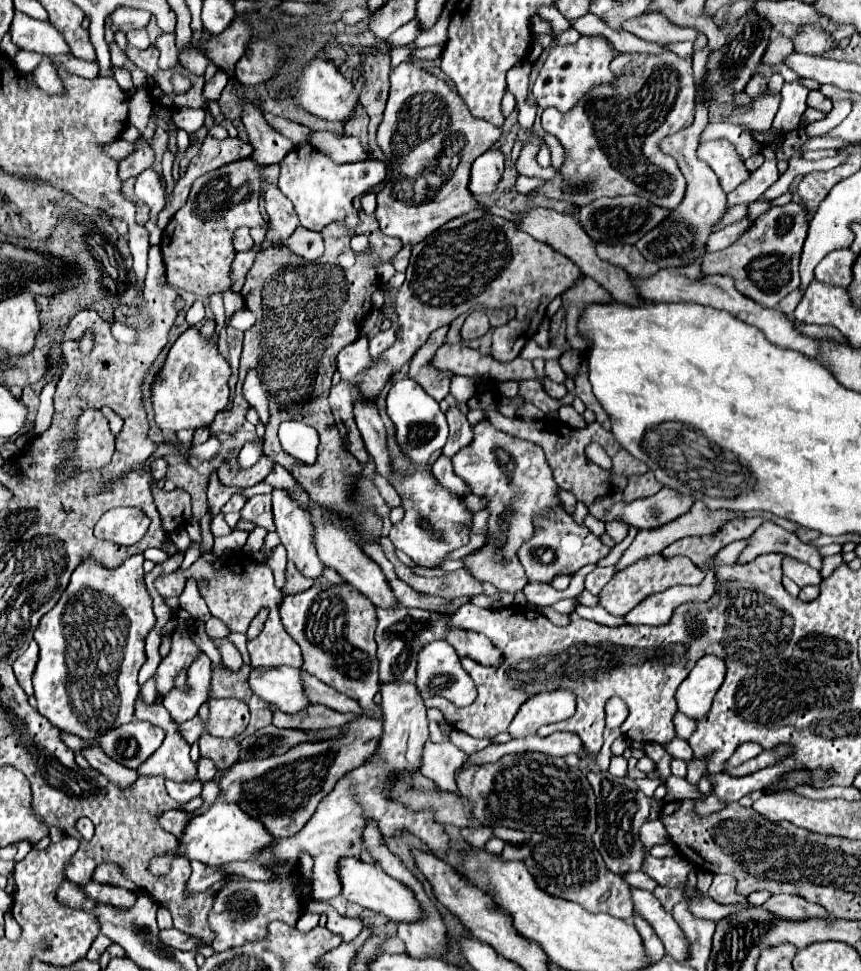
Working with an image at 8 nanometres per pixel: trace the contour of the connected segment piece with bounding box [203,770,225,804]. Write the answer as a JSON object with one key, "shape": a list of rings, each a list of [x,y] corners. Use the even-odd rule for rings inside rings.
{"shape":[[[219,770],[213,780],[209,780],[209,782],[203,784],[203,800],[205,800],[205,804],[211,804],[211,802],[217,800],[217,796],[219,796],[219,778],[221,778],[223,772],[225,770]]]}

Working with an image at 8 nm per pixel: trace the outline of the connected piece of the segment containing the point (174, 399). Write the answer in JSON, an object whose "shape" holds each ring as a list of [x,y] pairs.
{"shape":[[[197,326],[187,328],[171,346],[167,362],[153,384],[155,422],[161,430],[179,432],[187,428],[209,426],[217,412],[225,410],[229,402],[231,368],[217,350],[217,338],[203,338]]]}

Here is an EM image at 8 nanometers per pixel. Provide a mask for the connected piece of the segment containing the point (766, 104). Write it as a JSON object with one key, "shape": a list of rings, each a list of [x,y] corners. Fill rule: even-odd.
{"shape":[[[765,90],[765,94],[761,94],[761,98],[751,98],[751,110],[743,110],[739,106],[733,108],[733,124],[747,124],[749,130],[771,130],[773,124],[773,116],[779,110],[779,102],[781,102],[781,94],[773,94],[769,90]]]}

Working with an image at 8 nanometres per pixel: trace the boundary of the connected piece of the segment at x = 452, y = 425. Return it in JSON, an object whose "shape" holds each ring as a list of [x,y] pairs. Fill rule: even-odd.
{"shape":[[[449,406],[445,414],[447,414],[447,422],[449,422],[449,440],[443,446],[443,454],[451,458],[453,454],[457,454],[463,446],[467,446],[471,442],[473,430],[471,430],[471,424],[467,422],[467,416],[463,414],[463,408]]]}

